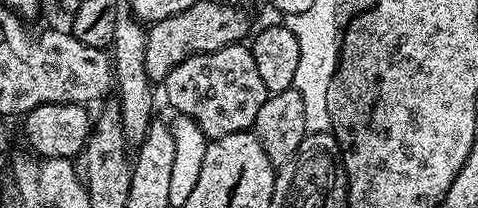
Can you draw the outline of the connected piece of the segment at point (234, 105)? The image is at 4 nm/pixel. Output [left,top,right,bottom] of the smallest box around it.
[161,42,268,140]

